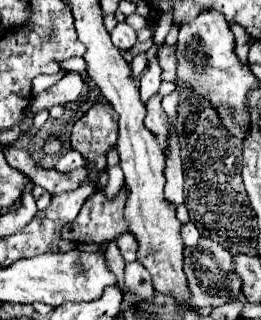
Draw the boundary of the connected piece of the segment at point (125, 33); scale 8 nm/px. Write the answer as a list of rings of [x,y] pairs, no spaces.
[[[120,22],[114,26],[114,30],[110,32],[112,42],[116,48],[120,50],[130,50],[136,44],[136,32],[134,28],[130,28],[126,22]]]

